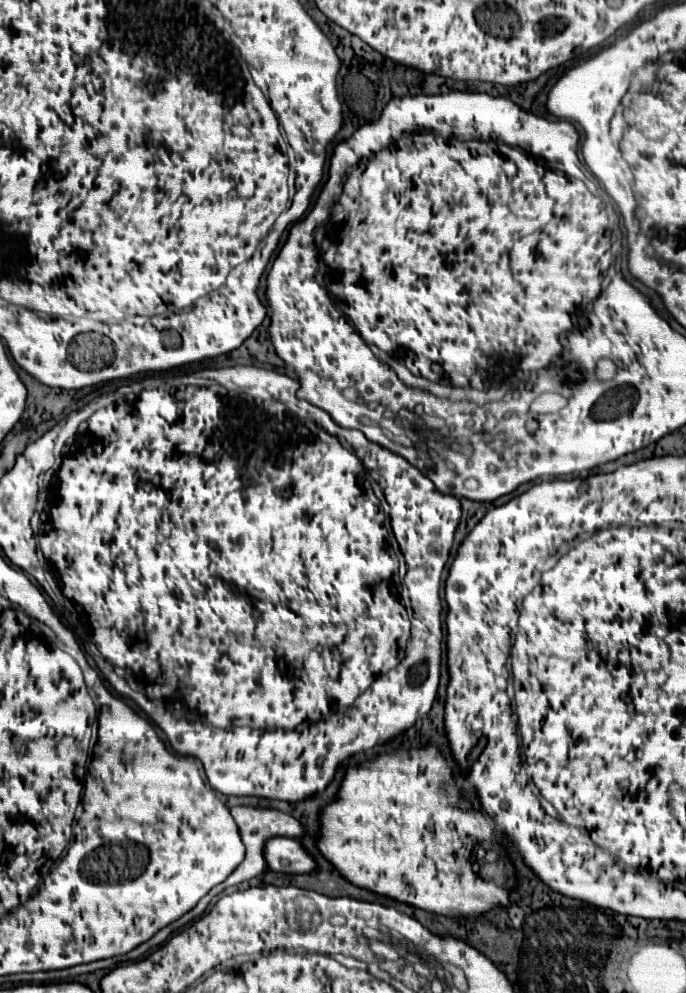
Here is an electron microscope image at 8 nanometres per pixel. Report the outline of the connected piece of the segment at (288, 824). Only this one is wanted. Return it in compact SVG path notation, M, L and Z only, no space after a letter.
M236 806L236 808L230 808L230 812L232 812L232 816L234 816L234 820L236 820L236 824L238 824L238 828L240 828L240 836L242 836L242 842L244 842L244 846L246 846L246 858L244 858L244 862L230 874L230 878L228 878L226 882L218 884L218 886L200 902L200 914L204 914L204 910L206 910L206 906L210 904L210 900L212 900L216 894L220 894L224 888L234 886L234 884L248 882L248 880L252 880L254 876L260 876L260 874L264 874L264 872L268 870L268 864L266 864L266 860L264 860L264 846L266 846L266 840L270 840L270 838L274 838L274 836L302 838L304 832L306 832L302 822L298 822L294 816L284 814L284 812L280 812L280 810Z

